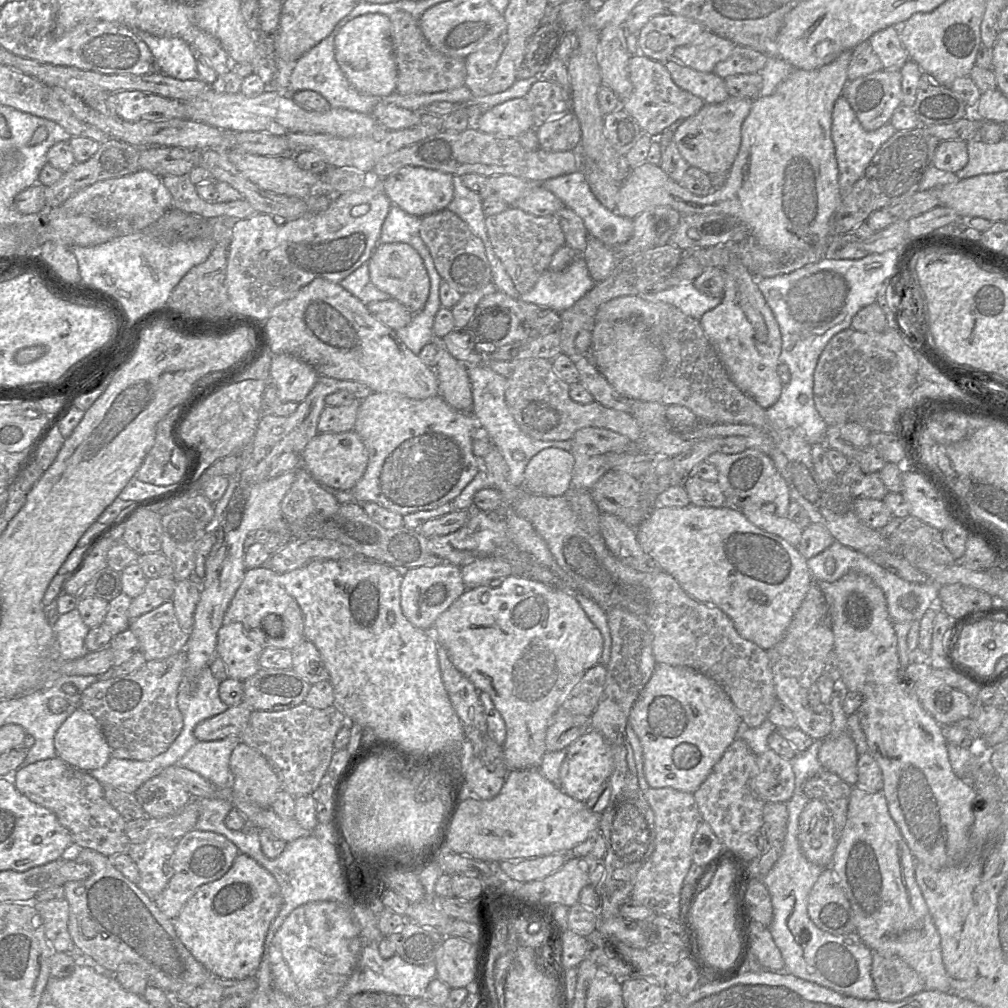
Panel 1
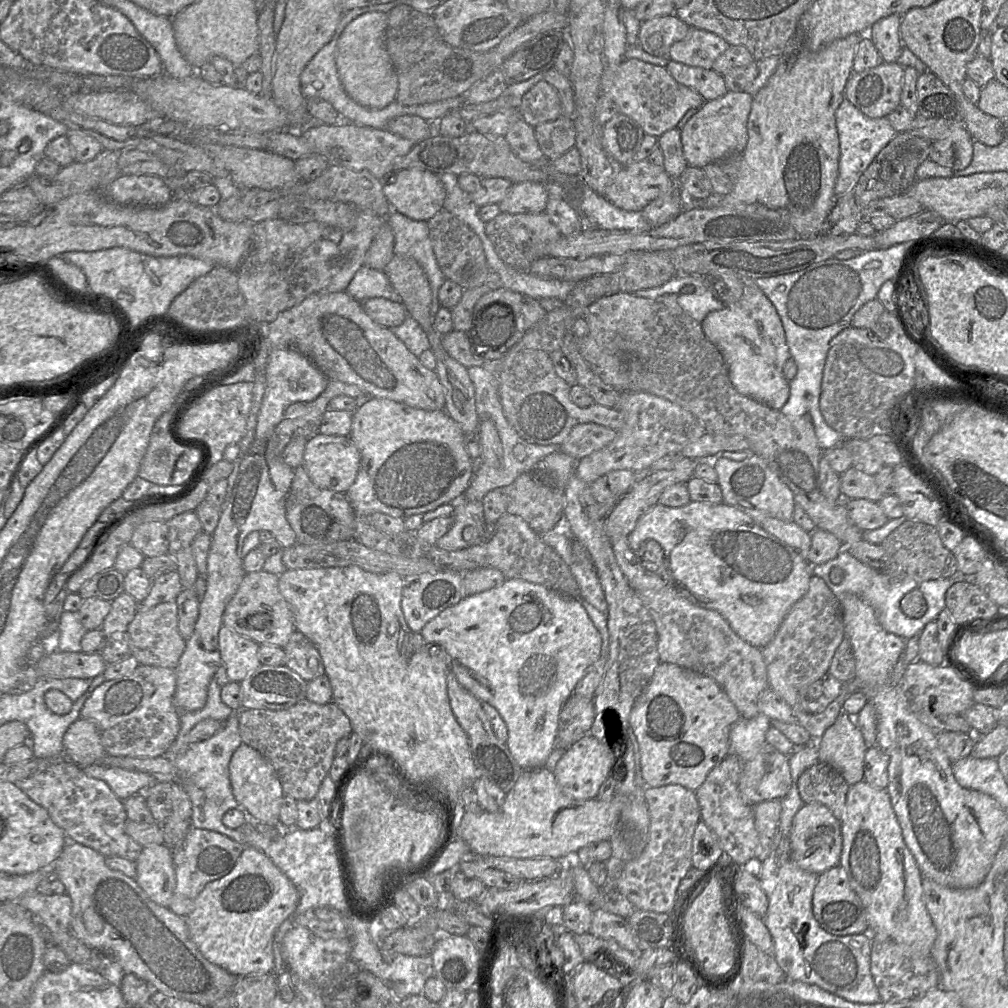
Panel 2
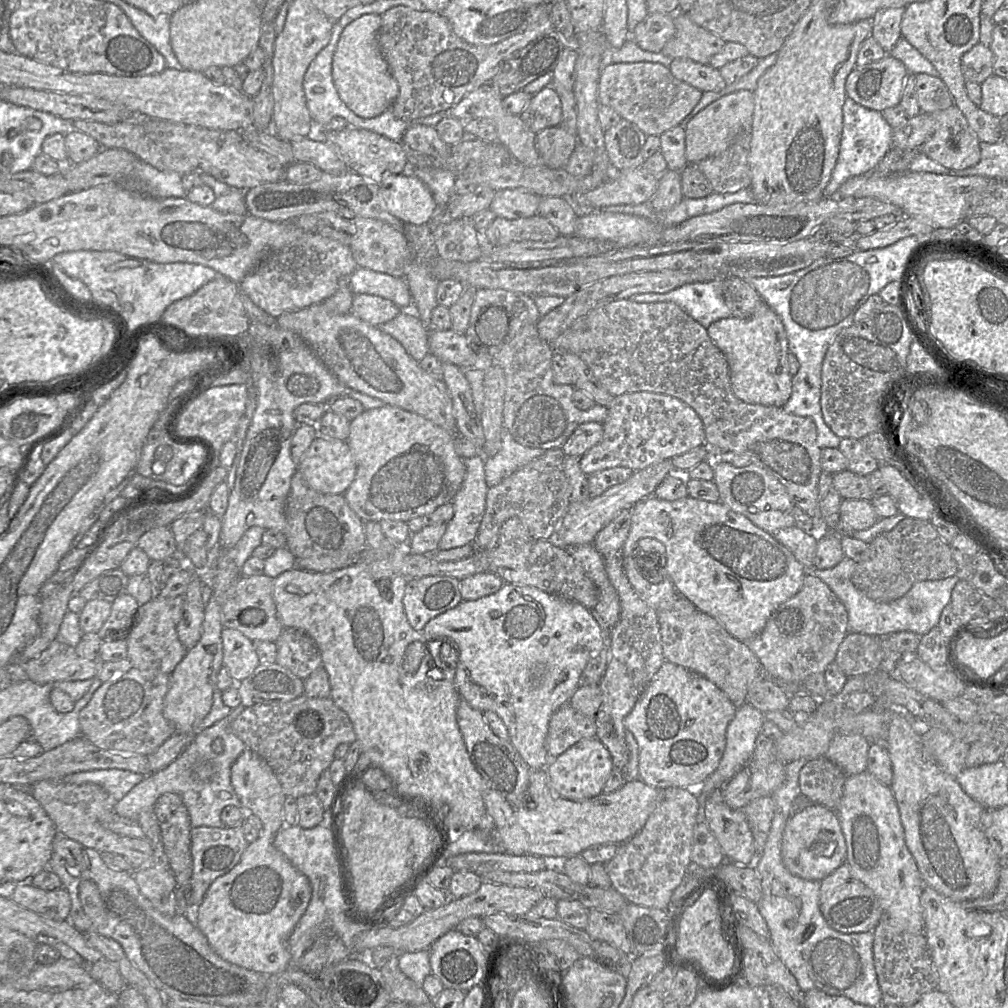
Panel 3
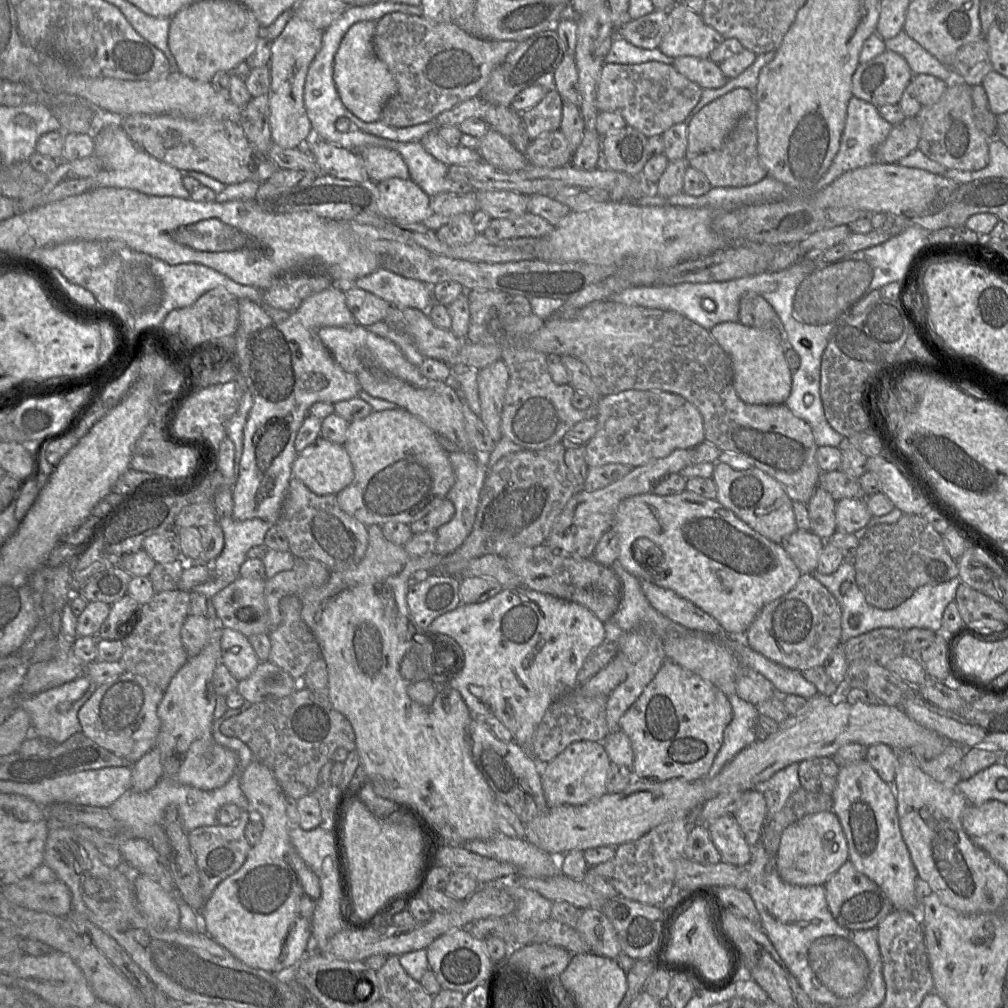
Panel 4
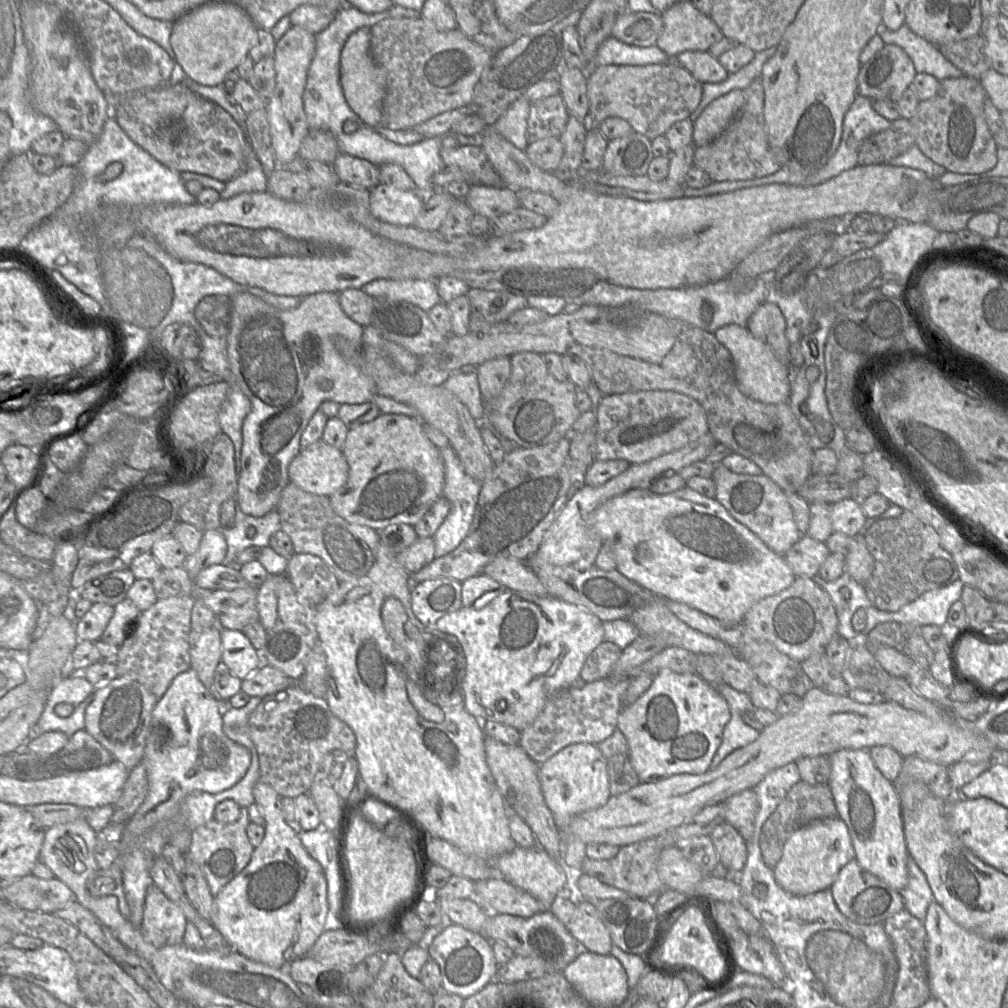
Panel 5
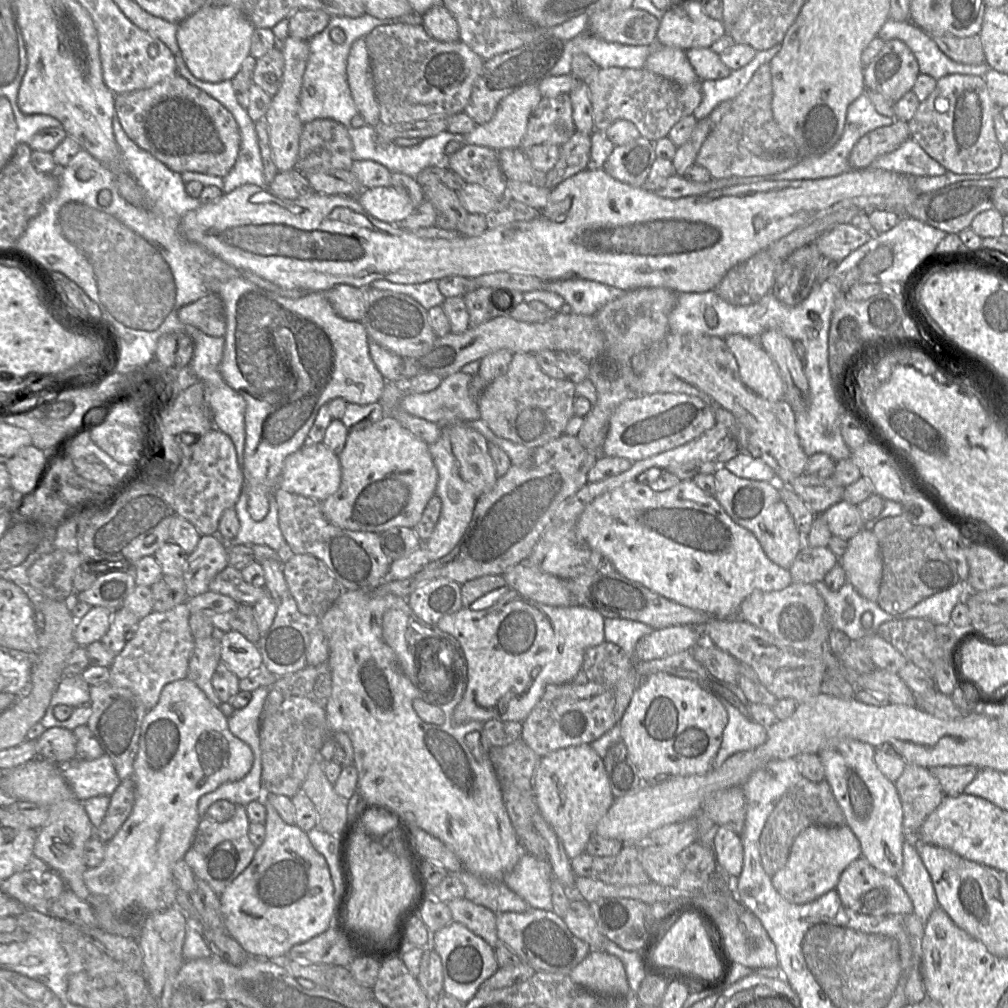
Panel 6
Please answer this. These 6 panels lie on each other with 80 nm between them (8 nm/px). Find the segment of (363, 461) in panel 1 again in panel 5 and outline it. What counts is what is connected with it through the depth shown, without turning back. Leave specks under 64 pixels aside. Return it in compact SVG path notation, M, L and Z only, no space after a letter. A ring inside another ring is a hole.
M322 439L302 448L288 467L290 482L318 496L332 495L347 482L348 473L342 450Z

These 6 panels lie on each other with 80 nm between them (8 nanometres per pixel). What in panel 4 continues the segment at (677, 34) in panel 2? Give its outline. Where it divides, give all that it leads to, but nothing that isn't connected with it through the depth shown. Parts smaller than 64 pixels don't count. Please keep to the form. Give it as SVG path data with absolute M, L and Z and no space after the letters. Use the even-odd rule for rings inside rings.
M654 10L638 19L630 20L616 29L621 36L636 47L656 49L669 30L667 11Z

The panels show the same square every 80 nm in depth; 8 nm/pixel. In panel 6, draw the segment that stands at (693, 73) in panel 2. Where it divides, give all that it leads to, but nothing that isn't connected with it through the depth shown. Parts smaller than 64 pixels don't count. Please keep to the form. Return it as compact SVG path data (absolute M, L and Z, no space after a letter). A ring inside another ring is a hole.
M691 48L684 51L701 81L726 78L732 71L722 62L720 55L710 48Z

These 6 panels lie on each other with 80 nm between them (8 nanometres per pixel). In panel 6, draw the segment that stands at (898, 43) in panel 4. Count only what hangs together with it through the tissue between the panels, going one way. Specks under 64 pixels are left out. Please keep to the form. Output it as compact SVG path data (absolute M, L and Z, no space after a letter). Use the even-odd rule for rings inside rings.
M888 18L878 31L877 37L884 42L892 39L904 42L917 60L919 73L929 75L936 81L950 74L984 77L990 69L985 62L979 65L954 62L937 47L928 33L910 21L897 22Z

